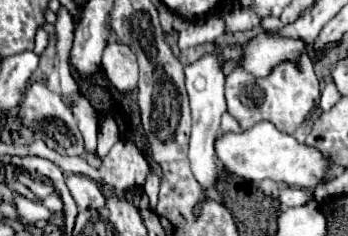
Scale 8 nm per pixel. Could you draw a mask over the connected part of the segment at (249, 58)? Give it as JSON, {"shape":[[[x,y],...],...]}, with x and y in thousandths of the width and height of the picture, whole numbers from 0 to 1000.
{"shape":[[[750,140],[744,157],[721,165],[698,216],[687,216],[681,199],[635,199],[635,208],[624,208],[624,225],[629,225],[635,258],[681,250],[733,326],[761,326],[779,309],[784,275],[796,275],[819,250],[853,242],[865,199],[871,199],[865,174]]]}

